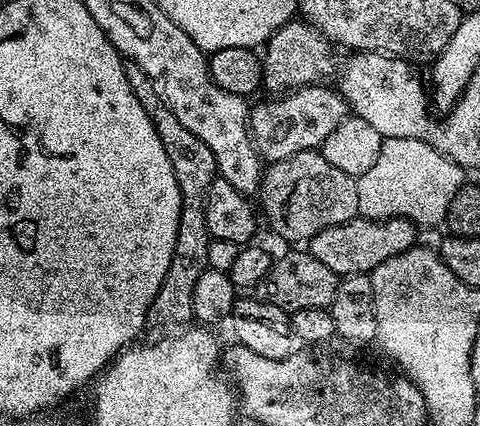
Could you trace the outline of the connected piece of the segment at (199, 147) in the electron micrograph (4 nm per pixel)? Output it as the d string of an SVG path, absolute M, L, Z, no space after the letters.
M130 61L124 62L125 77L129 77L129 85L133 93L137 93L137 101L141 101L141 109L149 113L153 125L157 129L157 137L161 137L161 145L165 145L165 154L169 157L169 165L173 165L173 173L177 177L177 185L181 193L181 213L179 214L179 228L177 229L177 241L173 249L173 261L169 273L165 273L165 281L161 281L161 289L151 306L151 315L159 323L179 323L175 325L187 325L195 319L193 313L193 289L201 273L207 271L209 261L209 245L212 238L209 229L205 225L205 197L209 185L217 178L217 168L213 149L201 141L173 114L173 109L165 105L165 101L155 90L151 77L141 69L141 65Z

